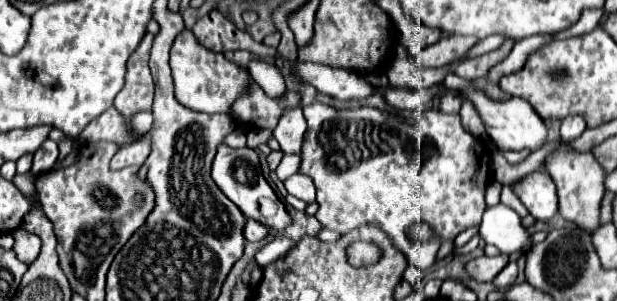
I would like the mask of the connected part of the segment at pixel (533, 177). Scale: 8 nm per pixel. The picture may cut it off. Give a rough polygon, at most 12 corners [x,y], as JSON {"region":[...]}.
{"region":[[547,171],[515,183],[537,221],[559,215],[557,187]]}

